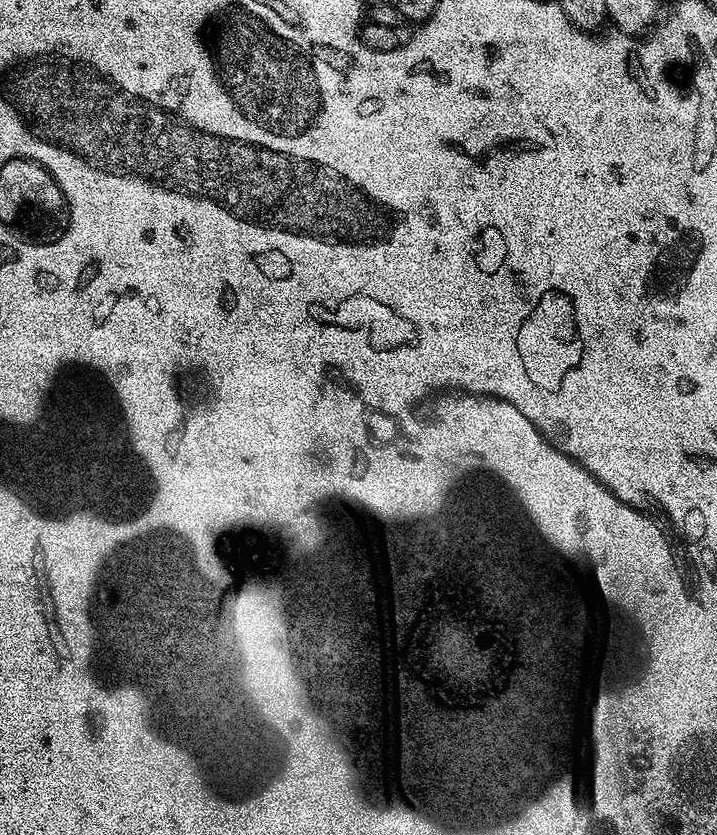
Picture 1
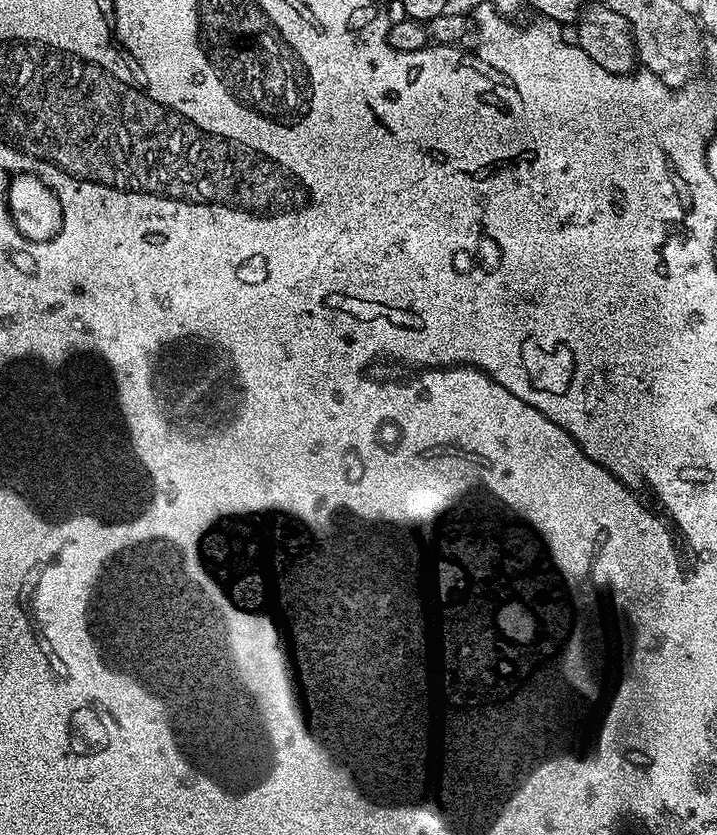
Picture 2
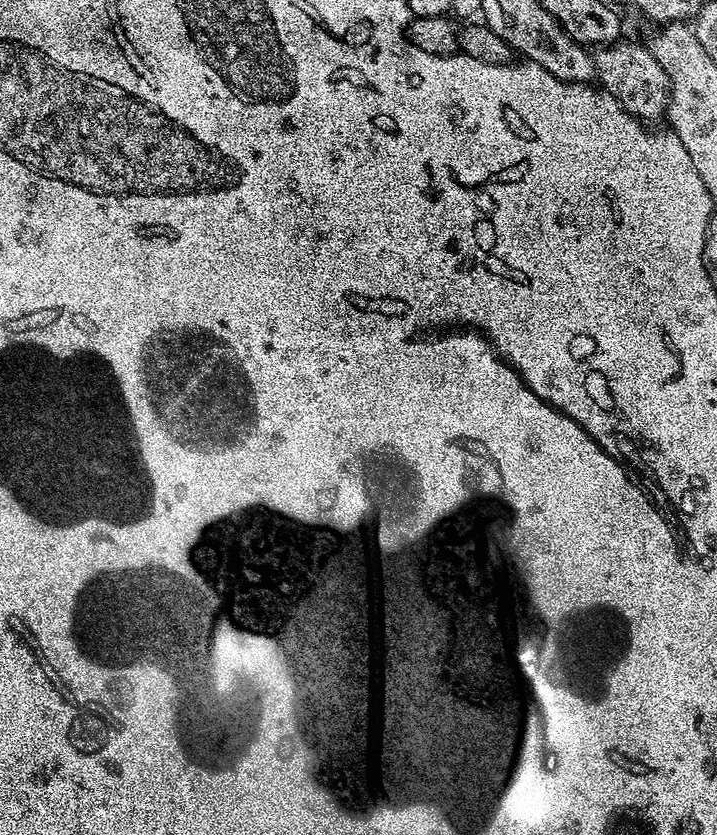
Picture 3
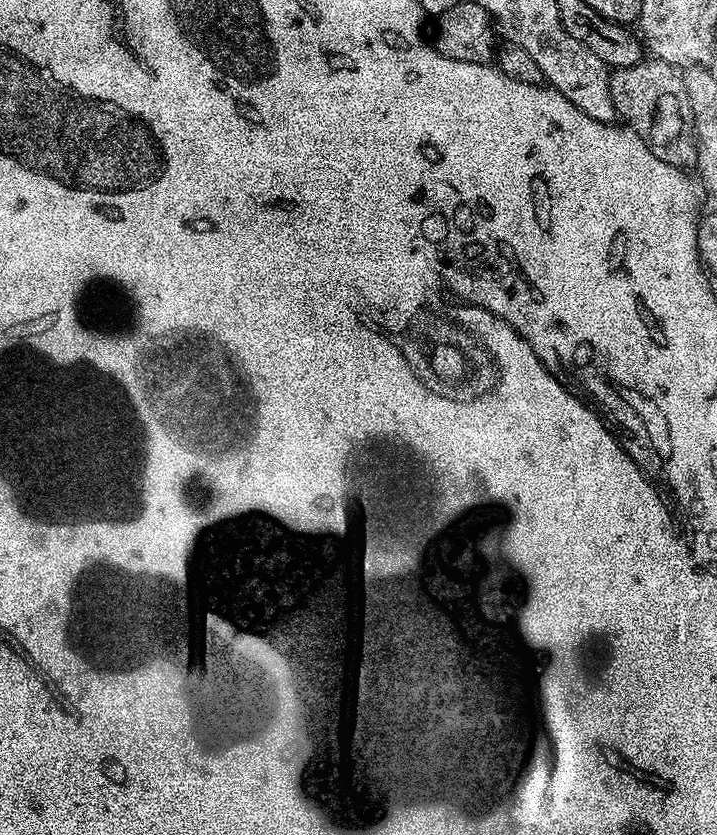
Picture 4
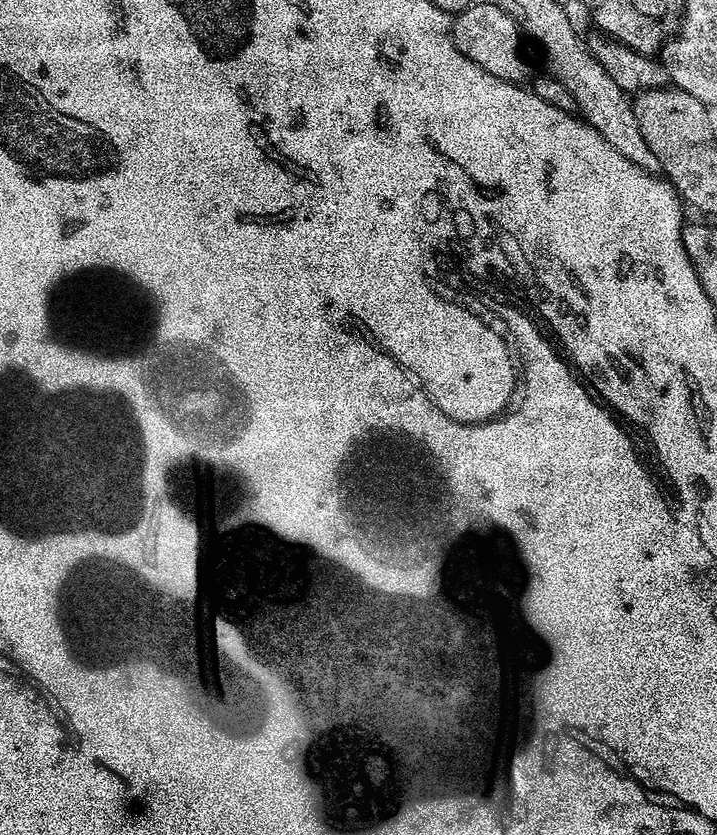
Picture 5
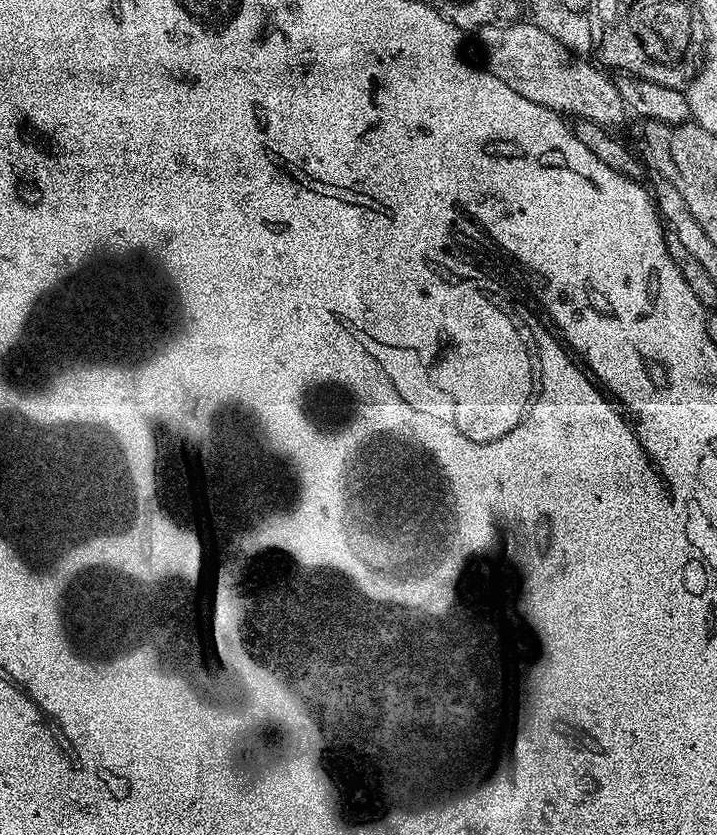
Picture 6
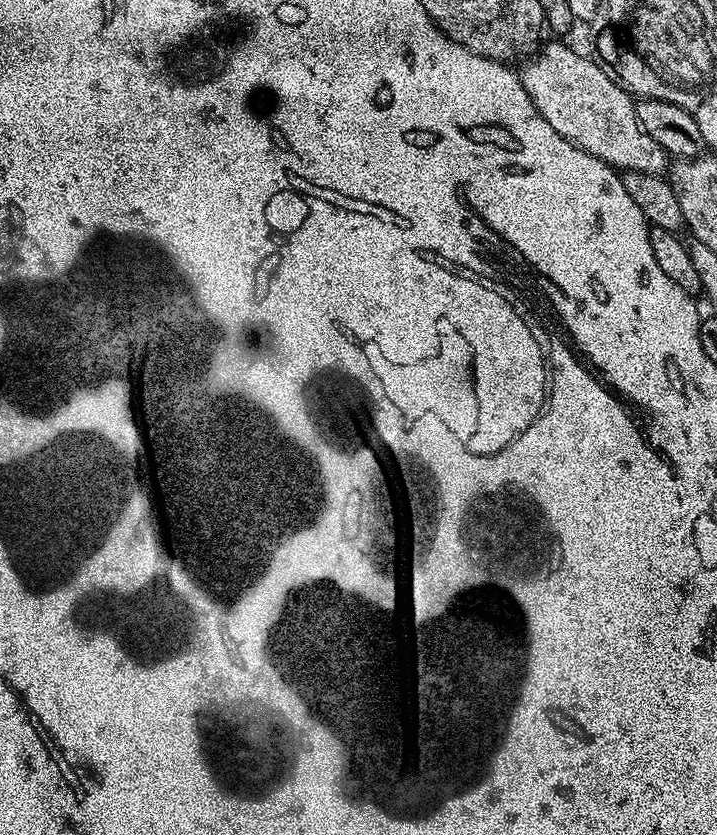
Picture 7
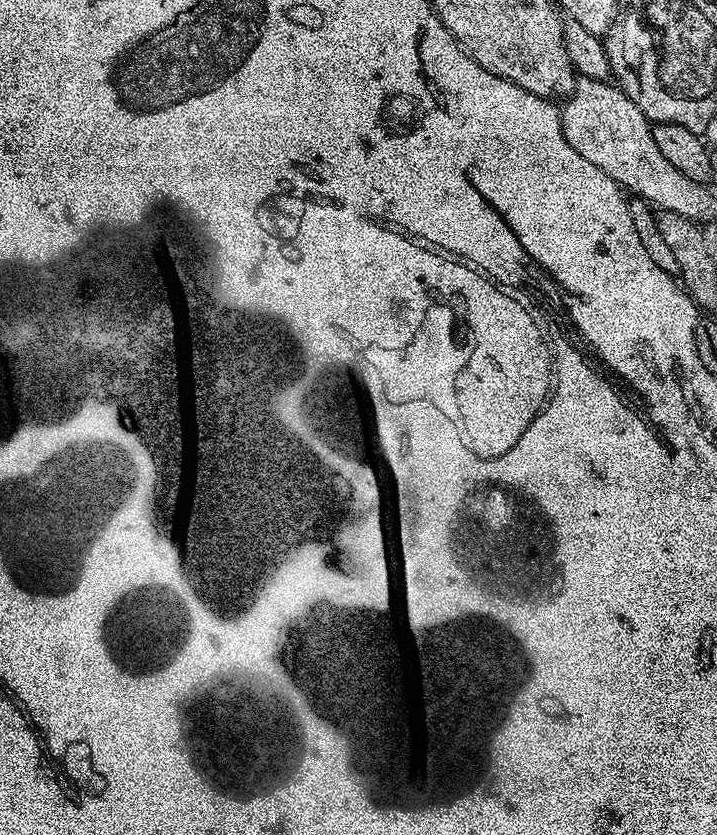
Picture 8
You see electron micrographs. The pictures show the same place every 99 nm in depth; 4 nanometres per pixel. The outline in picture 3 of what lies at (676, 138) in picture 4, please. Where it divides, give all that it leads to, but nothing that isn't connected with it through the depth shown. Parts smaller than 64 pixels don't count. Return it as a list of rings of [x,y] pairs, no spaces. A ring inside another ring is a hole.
[[[627,38],[615,44],[600,46],[595,49],[595,79],[602,85],[603,91],[609,92],[629,114],[645,122],[652,122],[668,111],[670,85],[666,70],[654,58],[654,54],[643,43],[631,44]]]

